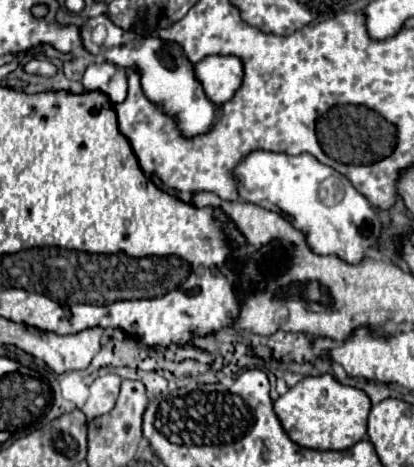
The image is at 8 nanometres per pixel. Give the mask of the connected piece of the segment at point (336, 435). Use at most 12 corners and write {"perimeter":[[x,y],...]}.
{"perimeter":[[329,374],[275,402],[287,436],[347,450],[367,432],[365,392]]}

